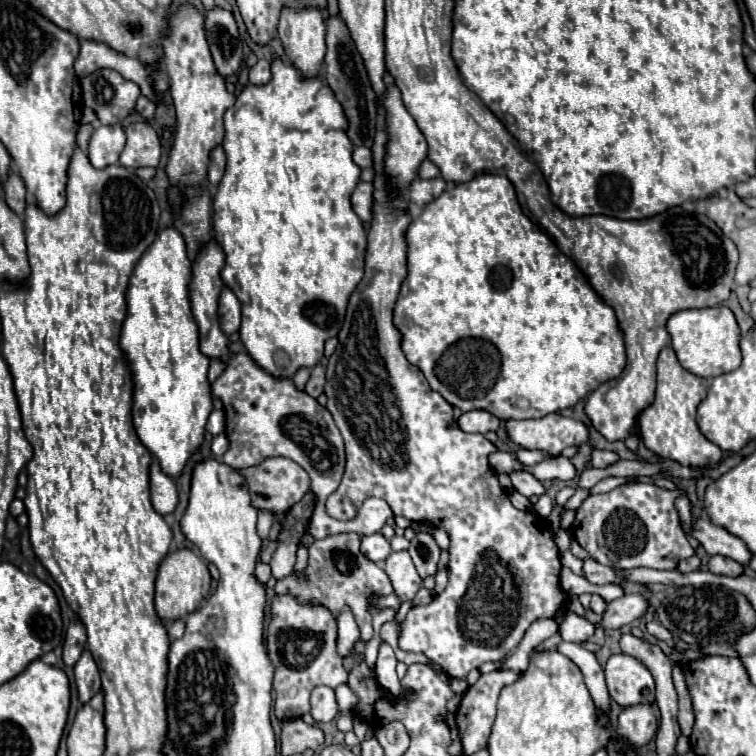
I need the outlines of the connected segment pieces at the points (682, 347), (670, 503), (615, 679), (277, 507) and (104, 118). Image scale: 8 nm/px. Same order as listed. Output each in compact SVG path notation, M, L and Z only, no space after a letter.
M714 306L702 310L680 310L668 318L666 324L668 334L672 336L672 348L680 366L696 376L714 378L726 372L732 372L740 366L740 328L730 308Z
M626 482L608 494L592 494L576 510L576 520L572 524L574 538L590 558L606 566L620 570L640 566L674 570L680 560L694 554L694 548L682 532L680 516L674 506L674 500L684 494L682 488L666 490L656 484L638 482Z
M612 654L604 666L604 674L612 700L622 708L654 704L654 678L636 658Z
M284 456L266 458L260 464L240 468L238 472L244 478L244 484L248 486L252 506L256 510L270 510L274 516L284 516L310 490L308 474L296 462L292 462L290 458L284 458Z
M96 70L82 82L82 98L98 114L100 124L116 124L134 108L140 88L136 82L122 78L116 70Z

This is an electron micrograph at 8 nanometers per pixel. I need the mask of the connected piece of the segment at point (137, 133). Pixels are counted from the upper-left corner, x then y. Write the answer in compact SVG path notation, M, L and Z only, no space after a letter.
M132 122L126 128L126 146L120 154L120 164L126 168L158 166L160 138L148 122Z

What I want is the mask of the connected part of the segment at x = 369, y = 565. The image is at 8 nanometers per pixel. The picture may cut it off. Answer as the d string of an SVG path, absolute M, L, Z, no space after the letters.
M354 532L334 534L322 540L314 540L308 550L310 550L310 556L308 556L304 574L298 576L296 572L292 572L290 576L278 580L274 590L278 594L294 594L300 602L322 602L326 608L332 610L334 616L338 616L338 610L342 610L342 606L348 604L356 616L360 638L370 640L374 632L372 632L372 614L368 612L368 606L370 606L368 594L392 592L388 574L360 552L360 536Z

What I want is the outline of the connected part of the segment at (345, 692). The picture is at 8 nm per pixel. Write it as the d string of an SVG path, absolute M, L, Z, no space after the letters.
M348 686L336 688L336 700L340 706L340 714L354 714L354 704L358 702L358 698L354 698L354 692Z

